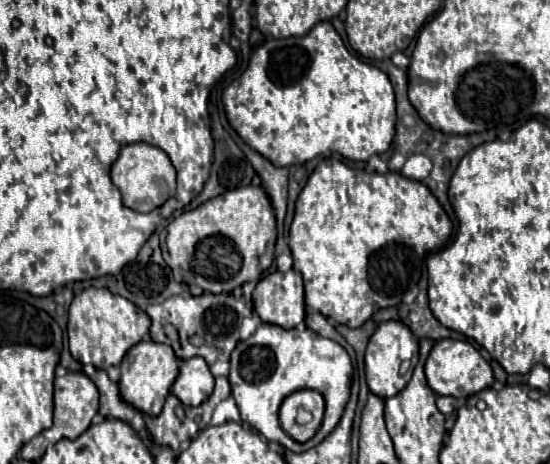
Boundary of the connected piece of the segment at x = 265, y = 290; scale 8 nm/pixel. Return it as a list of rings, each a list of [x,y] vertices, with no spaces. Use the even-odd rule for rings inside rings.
[[[294,270],[268,274],[252,292],[254,312],[266,324],[294,328],[304,320],[302,276]]]

